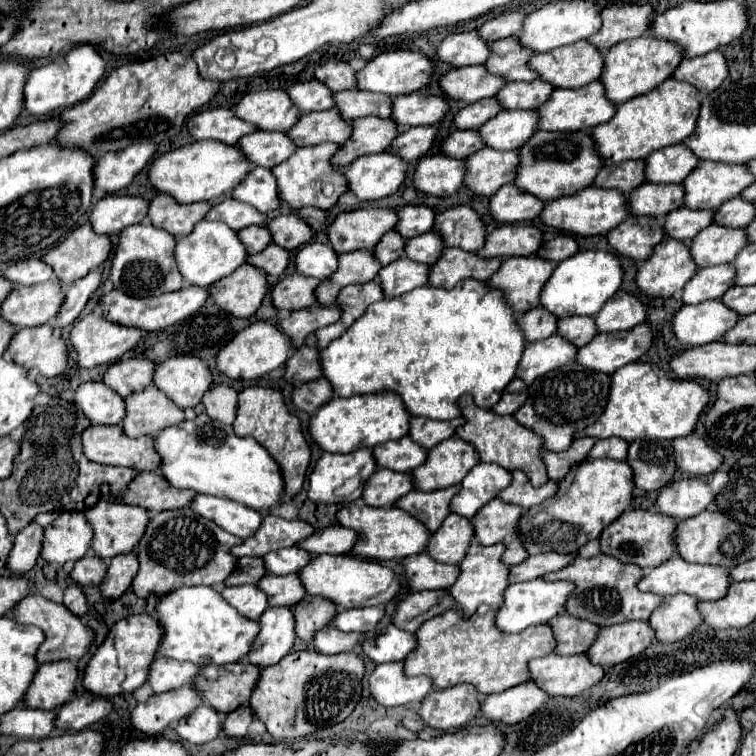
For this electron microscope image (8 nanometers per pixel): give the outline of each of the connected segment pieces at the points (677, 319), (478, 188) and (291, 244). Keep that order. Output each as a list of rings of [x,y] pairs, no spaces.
[[[707,300],[695,306],[683,306],[671,318],[675,338],[685,346],[701,346],[721,338],[737,322],[737,314],[719,300]]]
[[[491,148],[477,150],[471,158],[465,158],[463,186],[477,196],[493,196],[503,184],[513,182],[517,152],[497,152]]]
[[[297,214],[273,218],[267,228],[271,230],[273,244],[283,246],[285,250],[297,250],[311,240],[311,228]]]

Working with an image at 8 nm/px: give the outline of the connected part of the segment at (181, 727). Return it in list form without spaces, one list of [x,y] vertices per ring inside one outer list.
[[[201,704],[193,714],[181,718],[173,730],[189,744],[205,744],[221,734],[221,714],[209,704]]]

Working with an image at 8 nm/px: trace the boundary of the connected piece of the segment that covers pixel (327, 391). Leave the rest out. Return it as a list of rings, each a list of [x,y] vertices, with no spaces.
[[[317,378],[317,380],[311,380],[307,384],[301,384],[293,390],[293,408],[295,410],[303,410],[303,412],[309,412],[313,414],[315,410],[319,410],[327,400],[331,400],[333,396],[333,390],[331,390],[331,384],[323,378]]]

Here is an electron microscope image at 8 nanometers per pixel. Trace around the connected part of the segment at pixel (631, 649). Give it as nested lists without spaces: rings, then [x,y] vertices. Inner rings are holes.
[[[623,622],[619,626],[601,628],[595,642],[587,648],[587,658],[597,666],[609,668],[641,654],[653,640],[653,628],[649,622]]]

